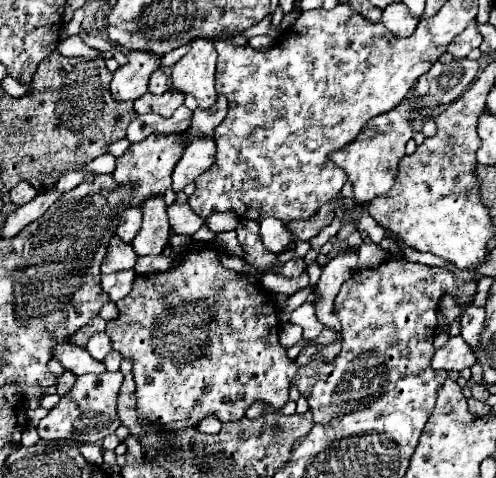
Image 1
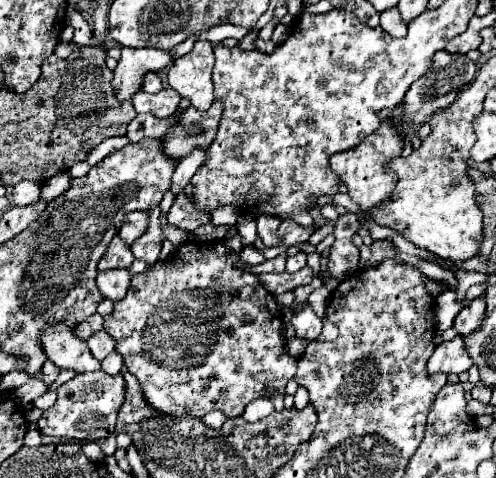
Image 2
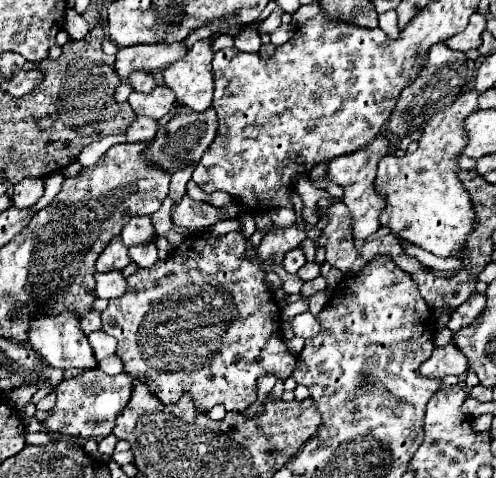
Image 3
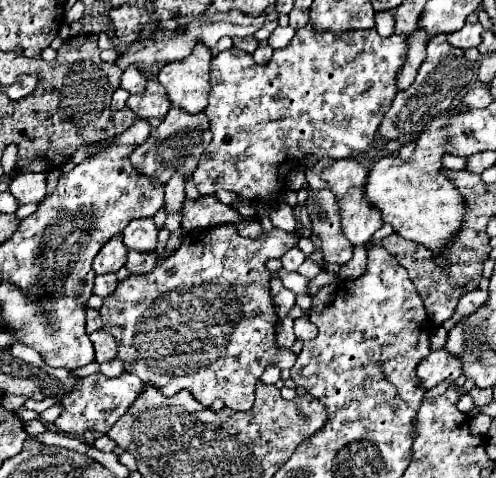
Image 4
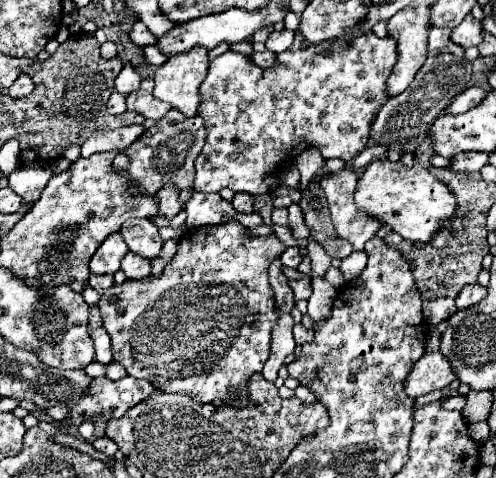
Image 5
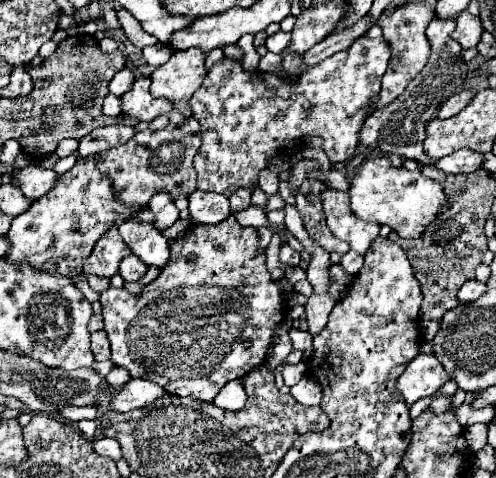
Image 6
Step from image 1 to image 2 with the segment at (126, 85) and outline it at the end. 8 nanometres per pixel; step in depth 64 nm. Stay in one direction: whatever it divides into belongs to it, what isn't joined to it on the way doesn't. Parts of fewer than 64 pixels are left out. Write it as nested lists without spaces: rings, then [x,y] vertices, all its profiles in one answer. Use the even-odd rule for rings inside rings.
[[[122,48],[122,58],[114,70],[112,88],[120,102],[130,100],[140,90],[144,74],[158,72],[172,64],[170,52],[156,48]]]

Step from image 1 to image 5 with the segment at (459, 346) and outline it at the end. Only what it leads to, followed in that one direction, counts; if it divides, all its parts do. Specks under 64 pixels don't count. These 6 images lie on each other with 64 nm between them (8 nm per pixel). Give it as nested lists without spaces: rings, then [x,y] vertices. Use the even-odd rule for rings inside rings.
[[[426,352],[412,368],[404,388],[408,396],[418,398],[432,390],[442,390],[456,380],[456,372],[452,372],[452,364],[440,352]]]

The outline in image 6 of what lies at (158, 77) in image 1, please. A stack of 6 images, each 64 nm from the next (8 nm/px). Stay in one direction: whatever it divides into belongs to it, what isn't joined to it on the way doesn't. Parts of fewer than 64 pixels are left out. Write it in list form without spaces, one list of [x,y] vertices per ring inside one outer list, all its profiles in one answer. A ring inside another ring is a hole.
[[[122,68],[122,70],[112,78],[112,82],[110,82],[110,94],[122,96],[124,92],[128,92],[128,90],[132,88],[134,80],[136,80],[134,72],[132,72],[130,68]]]

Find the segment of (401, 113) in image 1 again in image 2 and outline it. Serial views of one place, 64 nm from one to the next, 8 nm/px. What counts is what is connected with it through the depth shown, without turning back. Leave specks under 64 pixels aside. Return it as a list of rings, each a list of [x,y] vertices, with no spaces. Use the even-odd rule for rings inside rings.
[[[388,116],[388,118],[384,118],[384,124],[380,124],[380,128],[376,132],[372,132],[370,136],[366,136],[364,142],[360,142],[356,148],[338,152],[338,154],[334,154],[330,158],[332,170],[348,186],[348,196],[362,206],[362,210],[366,212],[368,218],[370,218],[370,210],[374,206],[378,206],[380,200],[386,200],[390,196],[392,188],[396,186],[396,176],[386,172],[384,164],[388,160],[394,160],[394,158],[398,158],[402,154],[404,140],[406,138],[398,132],[398,128],[392,124],[390,116]]]

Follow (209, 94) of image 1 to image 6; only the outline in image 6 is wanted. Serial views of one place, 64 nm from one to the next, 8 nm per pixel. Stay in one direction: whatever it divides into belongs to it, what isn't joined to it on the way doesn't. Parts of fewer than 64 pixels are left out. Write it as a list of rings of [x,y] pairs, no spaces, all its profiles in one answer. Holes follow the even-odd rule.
[[[188,48],[174,52],[170,60],[154,70],[150,92],[154,98],[166,98],[184,116],[192,116],[188,100],[200,88],[206,76],[204,52],[200,48]]]

